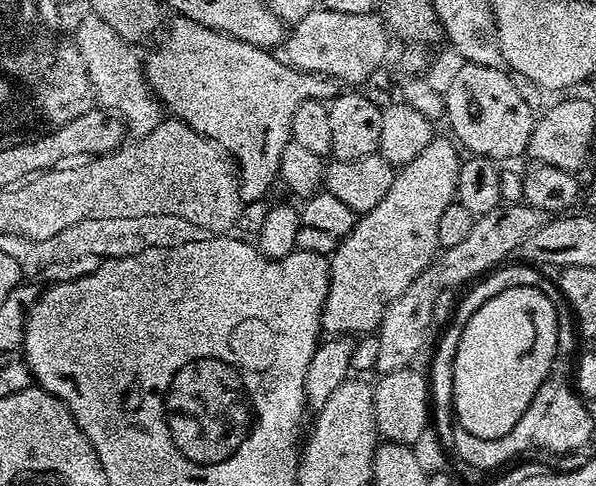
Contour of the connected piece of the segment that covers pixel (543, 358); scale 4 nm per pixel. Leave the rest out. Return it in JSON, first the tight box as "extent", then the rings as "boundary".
{"extent":[452,287,560,439],"boundary":[[[509,287],[508,289],[504,289],[504,293],[493,295],[487,303],[480,305],[480,309],[476,309],[476,313],[472,313],[468,325],[462,330],[462,336],[458,342],[456,357],[454,358],[454,401],[452,404],[452,411],[456,416],[457,426],[472,437],[505,439],[509,430],[535,406],[536,400],[543,390],[546,379],[550,375],[554,358],[558,356],[559,342],[560,320],[558,318],[558,311],[552,305],[552,301],[548,301],[548,297],[544,297],[544,293],[538,290],[537,287]]]}

